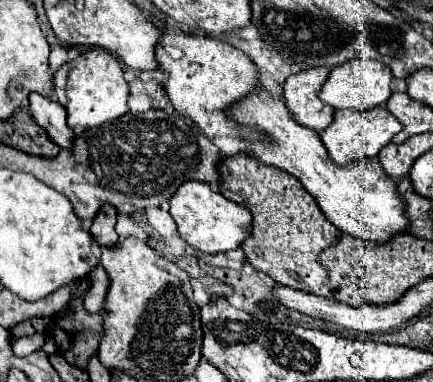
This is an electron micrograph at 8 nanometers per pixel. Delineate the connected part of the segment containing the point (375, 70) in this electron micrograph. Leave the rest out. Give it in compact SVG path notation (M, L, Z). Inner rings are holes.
M350 59L348 63L342 63L330 71L326 83L320 89L320 99L334 109L372 109L384 105L392 95L390 81L392 73L384 63L372 59Z

